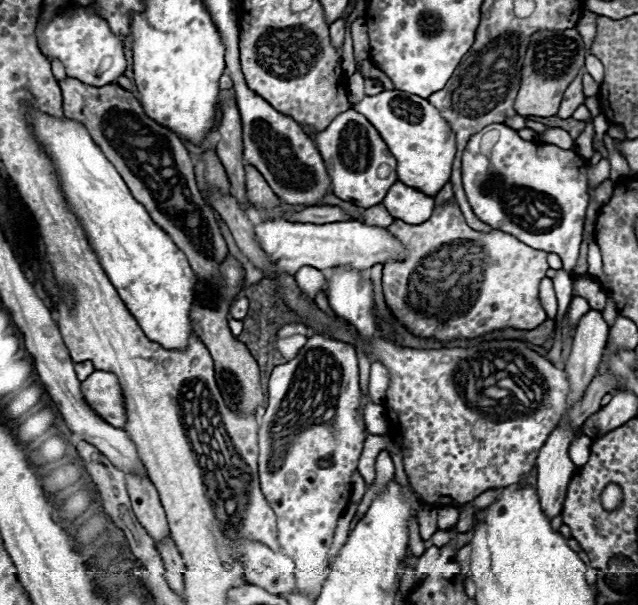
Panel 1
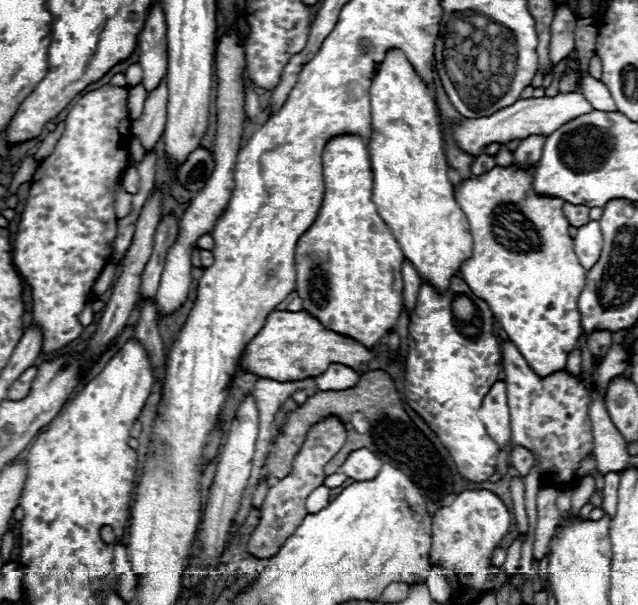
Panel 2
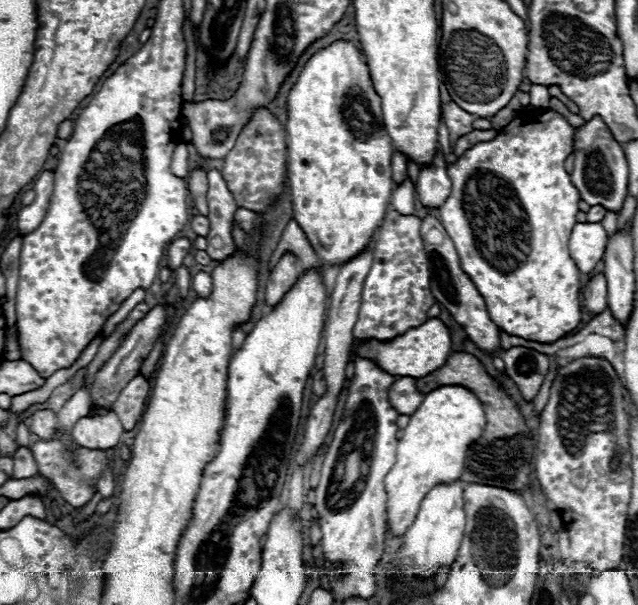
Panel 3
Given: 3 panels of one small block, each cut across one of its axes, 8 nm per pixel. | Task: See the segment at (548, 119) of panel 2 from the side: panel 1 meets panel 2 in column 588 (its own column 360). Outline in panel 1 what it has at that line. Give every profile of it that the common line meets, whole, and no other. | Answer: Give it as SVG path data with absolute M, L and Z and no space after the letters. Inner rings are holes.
M384 90L376 96L366 96L354 108L370 120L370 124L388 144L390 152L396 156L396 172L400 182L424 192L426 196L436 196L444 188L444 184L450 180L456 140L446 120L428 100L402 90Z

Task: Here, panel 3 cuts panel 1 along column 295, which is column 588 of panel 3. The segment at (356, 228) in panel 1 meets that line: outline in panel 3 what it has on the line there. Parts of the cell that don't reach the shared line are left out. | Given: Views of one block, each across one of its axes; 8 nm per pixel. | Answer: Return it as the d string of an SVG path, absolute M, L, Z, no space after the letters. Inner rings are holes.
M576 222L568 238L568 252L582 274L590 274L602 260L606 230L600 222Z

